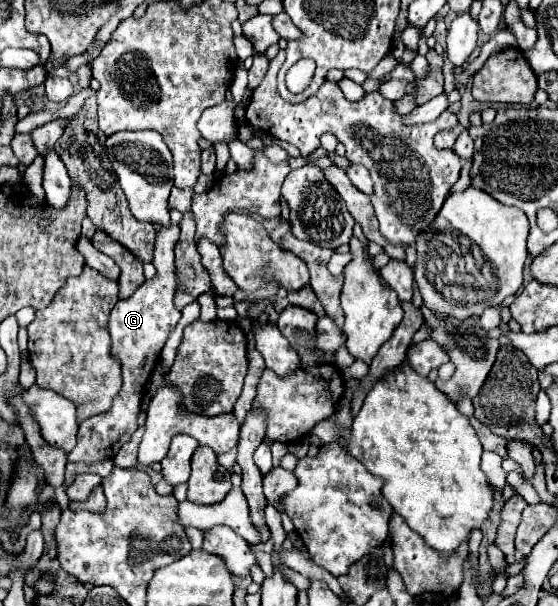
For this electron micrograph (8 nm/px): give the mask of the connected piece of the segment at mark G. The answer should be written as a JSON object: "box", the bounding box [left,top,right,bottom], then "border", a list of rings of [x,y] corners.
{"box":[67,224,181,464],"border":[[[177,224],[163,226],[157,232],[155,258],[153,258],[153,266],[157,270],[155,278],[145,280],[135,290],[133,296],[119,300],[109,314],[109,332],[111,332],[111,340],[113,340],[111,352],[121,362],[123,386],[121,386],[121,392],[115,396],[113,406],[107,412],[91,416],[89,420],[83,420],[79,424],[77,446],[73,448],[73,452],[67,454],[69,462],[95,464],[95,462],[109,460],[121,450],[121,446],[125,442],[129,442],[129,438],[137,430],[143,384],[147,384],[149,376],[153,374],[157,360],[159,360],[159,354],[161,354],[161,348],[165,346],[165,340],[169,338],[171,330],[177,326],[177,322],[181,318],[181,312],[173,304],[173,292],[177,288],[175,266],[173,266],[175,252],[173,250],[175,250],[177,240],[179,240],[179,226]]]}

